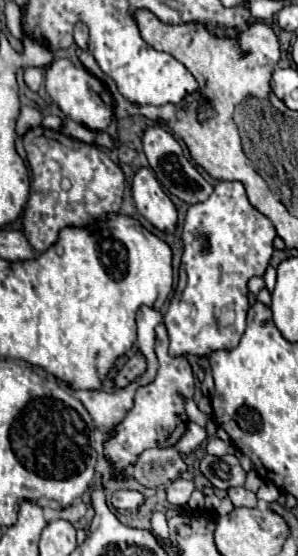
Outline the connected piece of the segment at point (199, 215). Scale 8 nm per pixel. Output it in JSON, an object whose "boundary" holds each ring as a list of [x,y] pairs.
{"boundary":[[[218,182],[214,191],[199,204],[189,206],[183,222],[183,258],[181,266],[187,274],[187,286],[181,296],[173,298],[163,318],[169,334],[169,354],[193,354],[207,356],[211,350],[231,350],[239,344],[245,330],[247,316],[247,280],[251,276],[263,276],[273,254],[273,238],[277,236],[275,226],[267,216],[257,212],[245,194],[241,182]]]}

